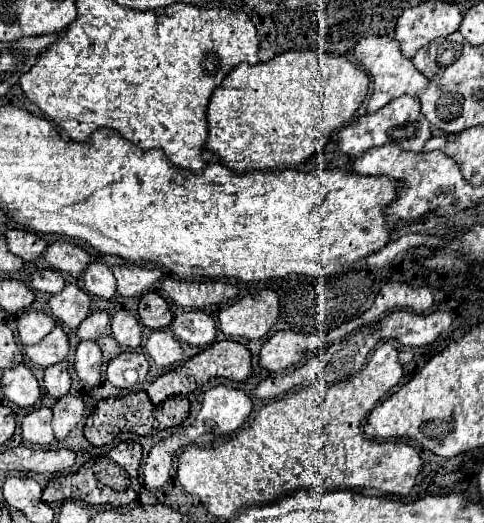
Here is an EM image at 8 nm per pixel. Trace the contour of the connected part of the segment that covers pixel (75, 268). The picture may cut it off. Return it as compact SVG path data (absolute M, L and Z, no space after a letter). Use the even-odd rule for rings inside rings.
M55 241L47 247L43 257L53 269L69 275L81 275L89 265L89 253L69 241Z

